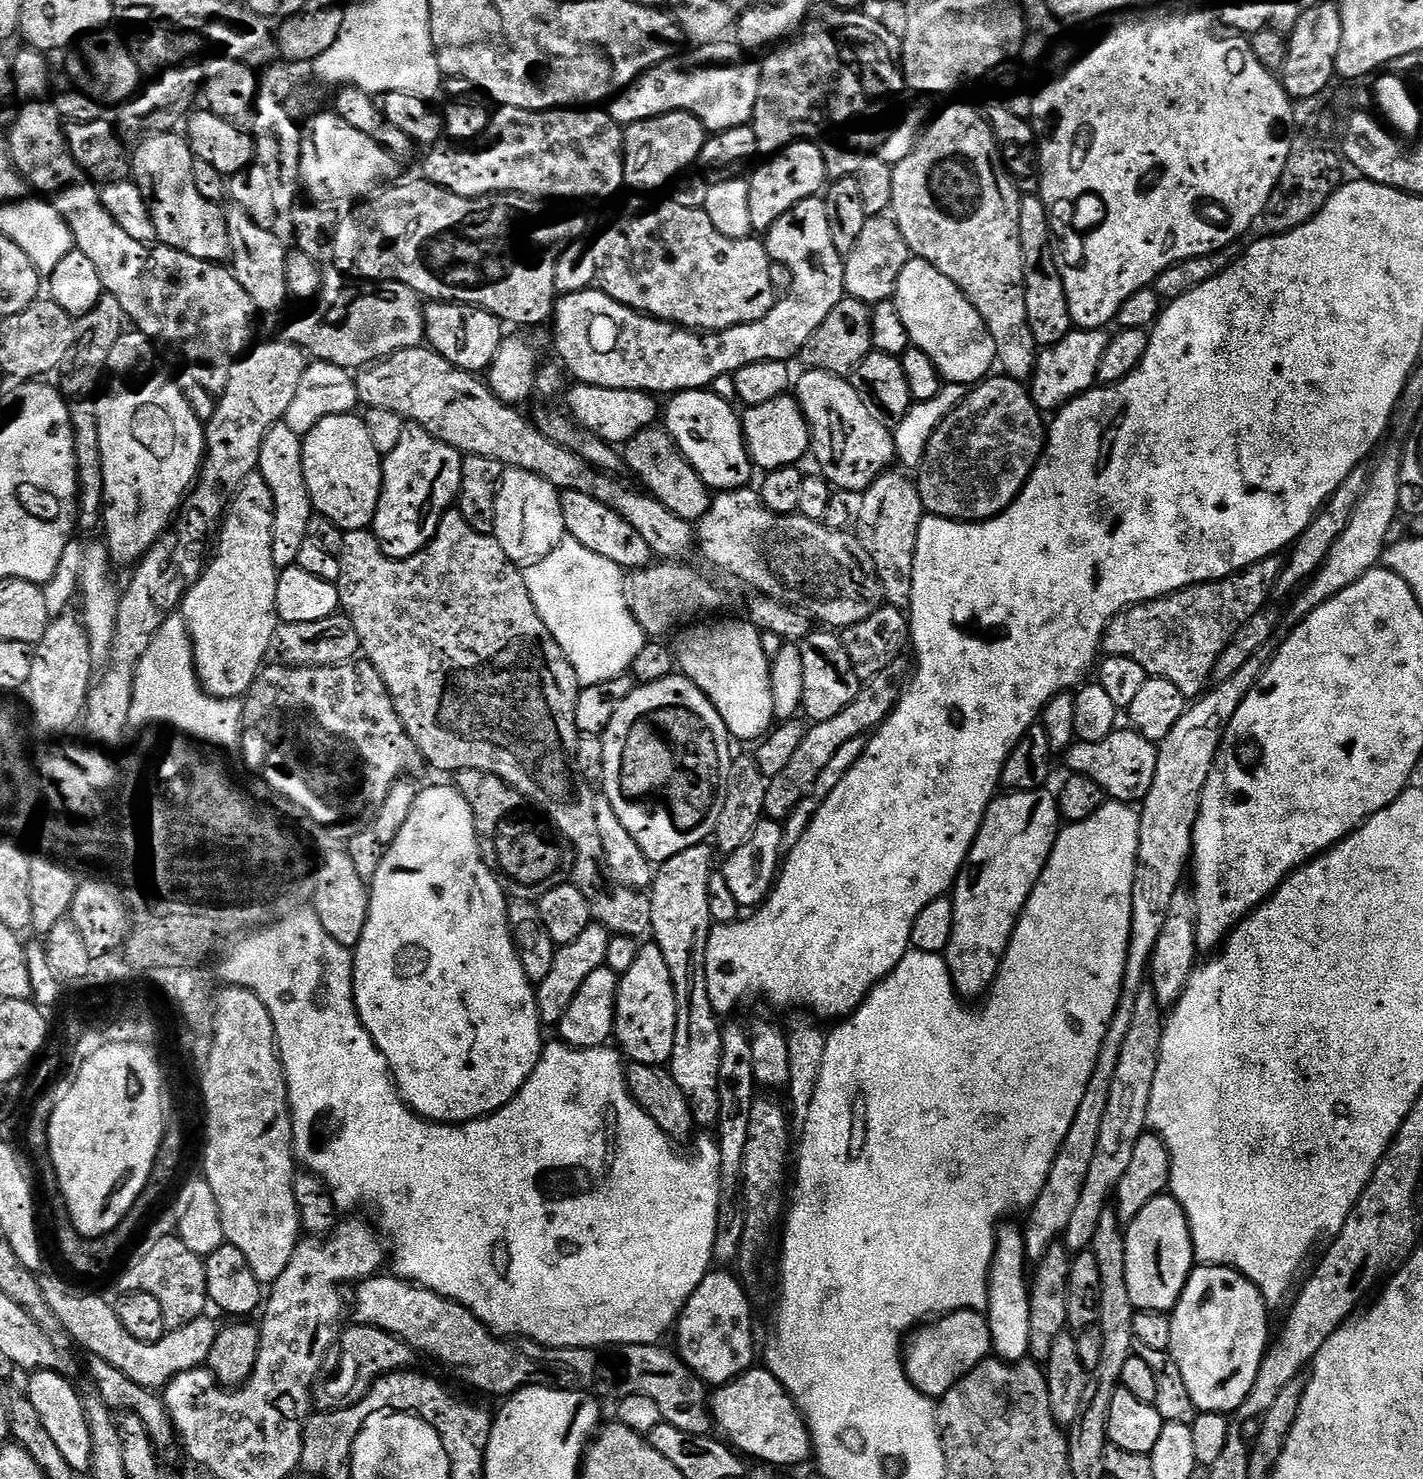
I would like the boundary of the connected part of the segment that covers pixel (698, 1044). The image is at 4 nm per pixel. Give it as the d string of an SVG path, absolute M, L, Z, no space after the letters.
M711 843L690 846L655 869L650 889L651 939L662 950L676 995L676 1029L670 1071L701 1129L715 1129L718 1122L718 1062L722 1062L721 1021L706 990L706 946L713 923L708 883L714 871Z

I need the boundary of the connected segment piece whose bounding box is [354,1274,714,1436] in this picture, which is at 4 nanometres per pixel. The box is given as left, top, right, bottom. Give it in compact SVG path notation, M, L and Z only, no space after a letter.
M377 1274L369 1276L367 1280L360 1281L355 1285L354 1292L356 1292L356 1317L355 1323L365 1324L366 1326L374 1326L378 1330L386 1330L386 1334L394 1334L394 1338L398 1338L402 1342L406 1342L406 1346L412 1348L413 1353L424 1356L429 1356L432 1360L437 1360L440 1364L445 1364L458 1379L464 1384L469 1384L472 1388L477 1388L480 1392L485 1392L488 1396L500 1396L499 1398L507 1398L520 1389L529 1388L529 1386L546 1386L547 1388L557 1388L558 1390L570 1390L571 1392L587 1392L595 1394L597 1397L605 1398L604 1396L613 1396L613 1401L619 1402L622 1398L626 1398L630 1394L643 1394L645 1398L653 1400L658 1410L662 1410L662 1418L665 1424L674 1426L678 1430L686 1430L690 1434L698 1434L699 1436L707 1436L713 1431L714 1421L710 1411L710 1392L703 1380L700 1379L696 1373L692 1372L679 1355L671 1347L660 1348L659 1343L655 1344L622 1344L619 1346L609 1347L607 1350L598 1348L549 1348L546 1344L539 1344L536 1340L525 1340L523 1338L505 1338L491 1332L488 1327L476 1317L470 1310L466 1310L466 1306L462 1306L456 1300L446 1298L442 1294L438 1294L429 1288L423 1288L420 1284L413 1284L410 1280L404 1280L401 1276L395 1274Z

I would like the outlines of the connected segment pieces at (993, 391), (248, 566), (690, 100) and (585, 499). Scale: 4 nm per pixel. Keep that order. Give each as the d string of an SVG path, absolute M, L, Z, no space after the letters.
M992 374L969 391L962 403L936 427L922 458L914 483L930 516L961 522L993 520L1017 500L1020 491L1044 454L1046 420L1032 400L1031 391L1021 381Z
M253 474L231 497L218 533L218 543L210 563L200 575L199 582L184 595L182 615L192 639L192 661L200 687L210 696L220 700L243 697L256 681L260 669L265 667L270 642L278 623L276 595L278 594L278 569L274 566L274 494L266 486L266 478Z
M728 38L714 40L710 44L702 44L693 49L688 60L673 58L654 66L649 72L644 72L607 105L608 115L614 118L616 124L627 126L643 120L652 120L656 116L665 116L667 112L688 112L694 118L698 118L704 129L712 134L745 127L751 121L754 106L758 102L760 64L747 60L752 58L746 55L745 49Z
M560 492L560 501L565 533L571 539L582 542L586 550L594 550L594 554L610 558L610 562L625 570L639 570L653 563L650 545L638 535L638 530L634 530L634 526L630 526L630 522L626 522L626 518L610 510L610 506L602 506L602 502L598 502L598 498L590 494L577 492Z

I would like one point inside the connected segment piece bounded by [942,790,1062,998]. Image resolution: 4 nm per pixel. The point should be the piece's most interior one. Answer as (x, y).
(1015, 841)

